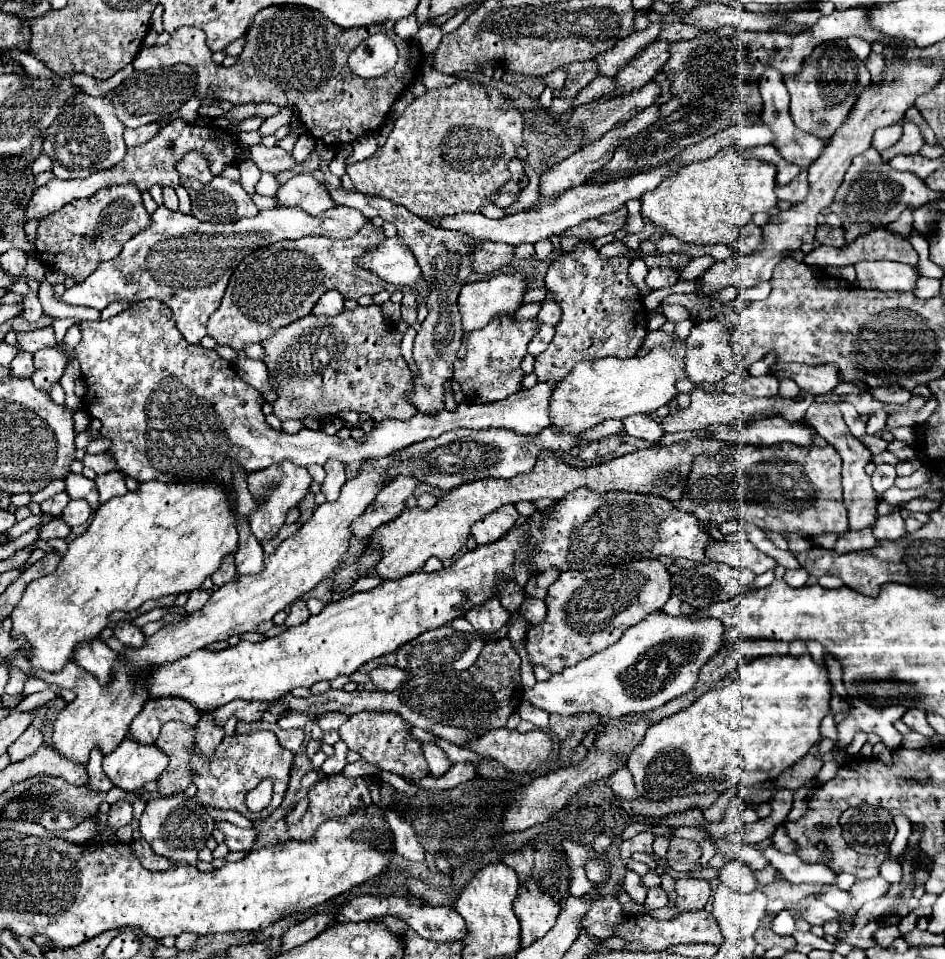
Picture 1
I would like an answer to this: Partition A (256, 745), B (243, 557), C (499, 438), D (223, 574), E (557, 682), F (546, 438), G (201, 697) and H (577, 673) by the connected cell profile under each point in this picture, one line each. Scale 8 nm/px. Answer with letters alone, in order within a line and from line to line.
A
B
C F
D
E H
G

